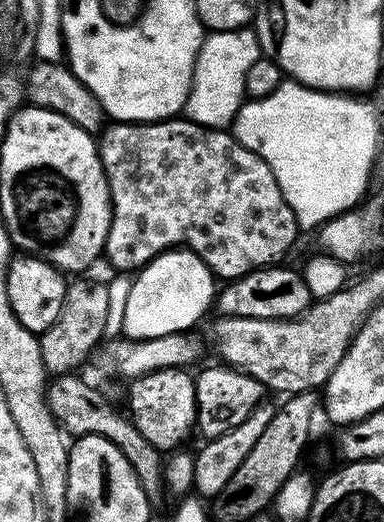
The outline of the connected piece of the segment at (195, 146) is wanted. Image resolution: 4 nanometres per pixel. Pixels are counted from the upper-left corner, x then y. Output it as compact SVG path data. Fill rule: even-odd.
M168 119L146 123L121 121L111 123L111 126L108 124L102 130L97 144L99 158L107 176L107 186L111 192L111 226L107 232L105 257L111 260L111 265L115 268L113 269L115 271L138 271L148 261L158 257L161 253L167 252L172 247L186 247L209 266L216 278L234 279L243 277L246 273L252 273L255 269L265 269L282 262L284 260L282 257L290 251L295 236L300 236L301 230L297 219L293 215L289 203L285 203L285 195L281 195L281 187L277 187L277 179L273 179L273 171L269 171L269 163L265 163L265 159L261 159L253 151L249 151L249 147L241 144L236 139L234 132L227 129L210 129L204 125L198 125L196 121L186 119Z

